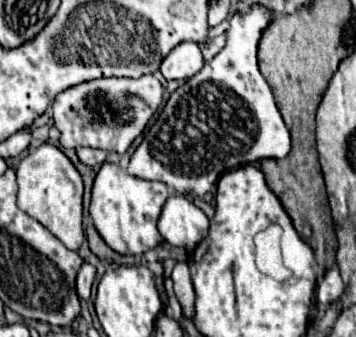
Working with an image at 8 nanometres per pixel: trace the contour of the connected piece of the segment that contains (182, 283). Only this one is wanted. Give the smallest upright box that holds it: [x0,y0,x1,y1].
[171,263,195,319]

